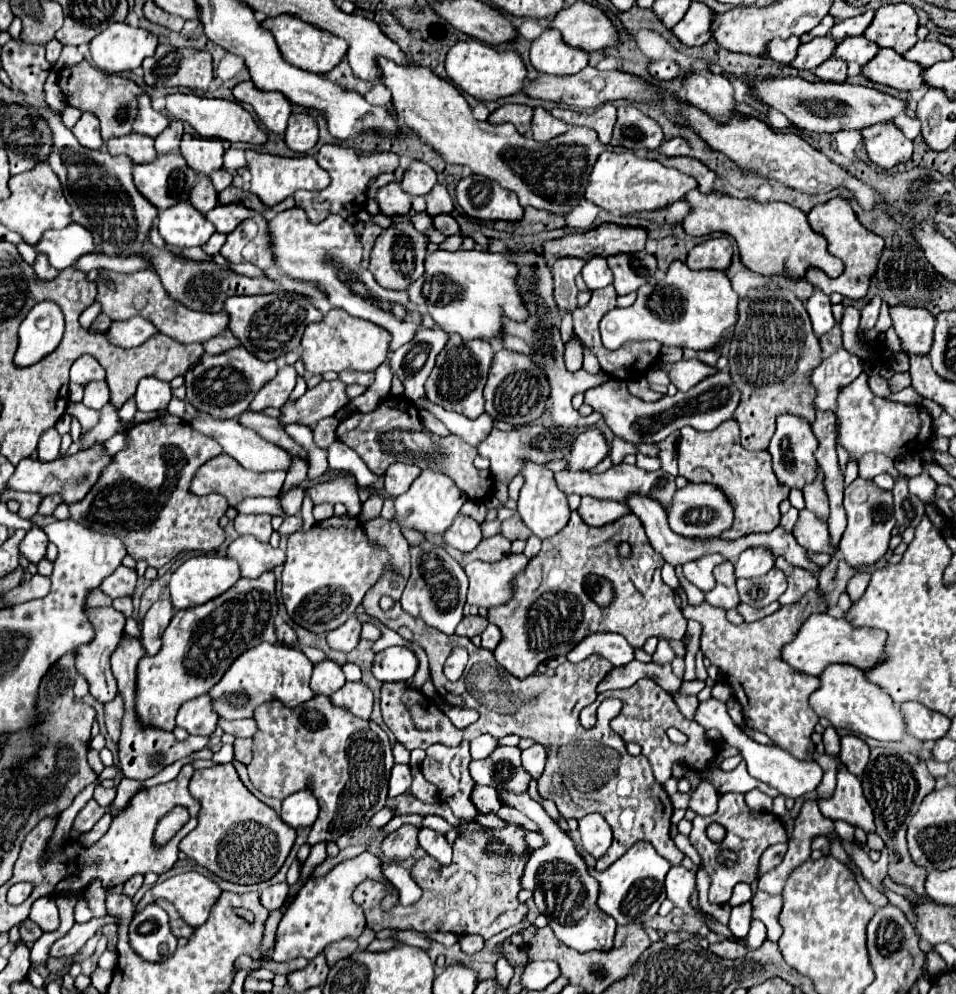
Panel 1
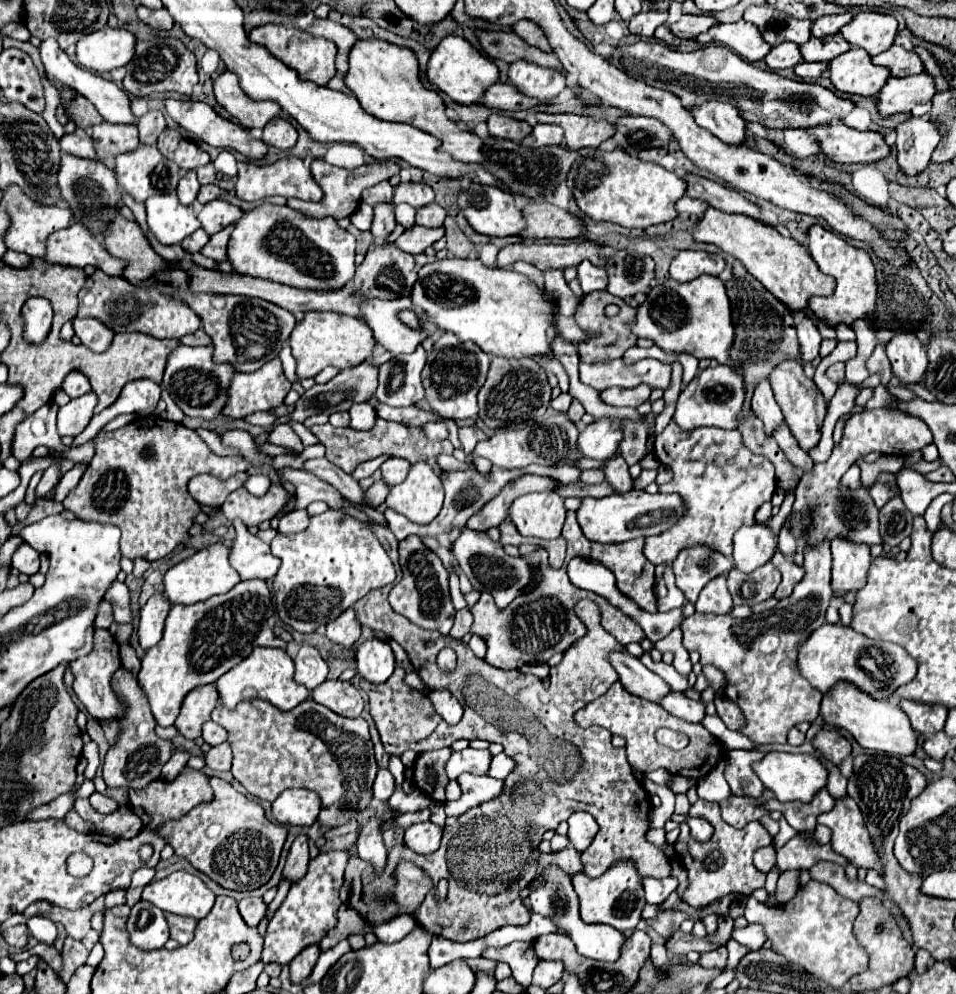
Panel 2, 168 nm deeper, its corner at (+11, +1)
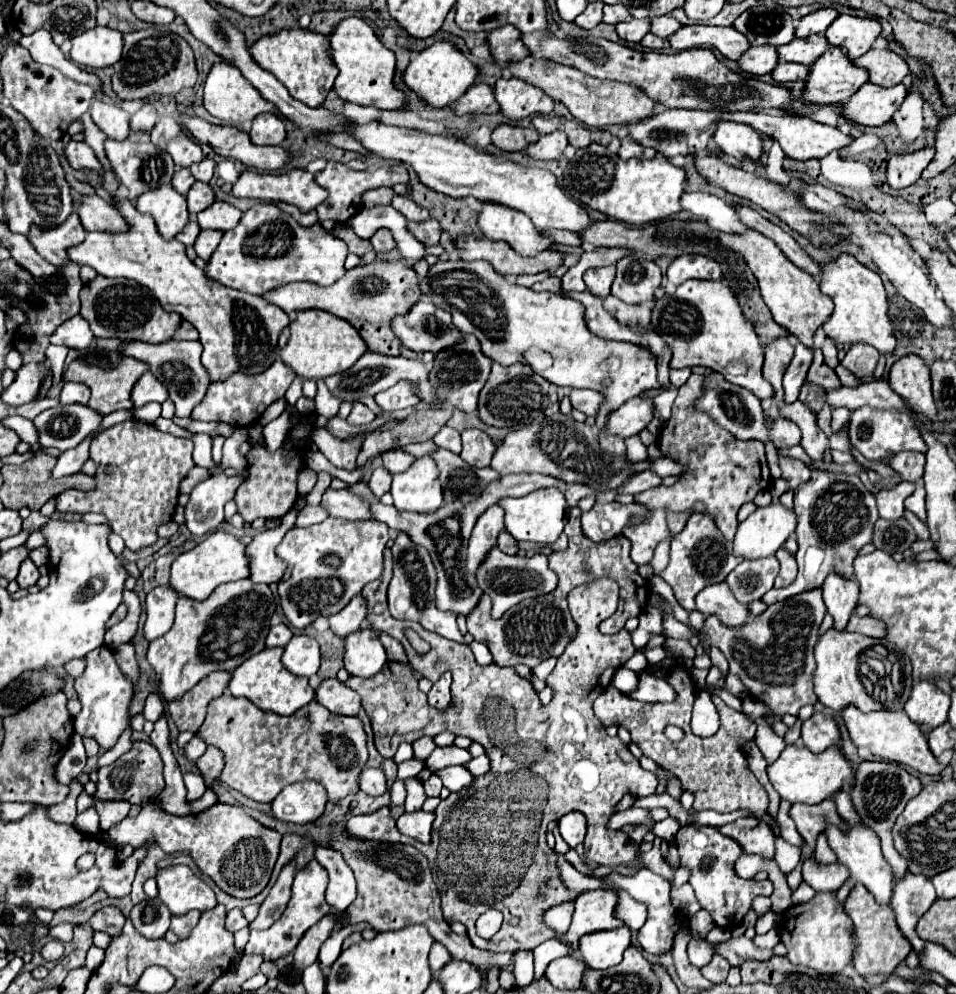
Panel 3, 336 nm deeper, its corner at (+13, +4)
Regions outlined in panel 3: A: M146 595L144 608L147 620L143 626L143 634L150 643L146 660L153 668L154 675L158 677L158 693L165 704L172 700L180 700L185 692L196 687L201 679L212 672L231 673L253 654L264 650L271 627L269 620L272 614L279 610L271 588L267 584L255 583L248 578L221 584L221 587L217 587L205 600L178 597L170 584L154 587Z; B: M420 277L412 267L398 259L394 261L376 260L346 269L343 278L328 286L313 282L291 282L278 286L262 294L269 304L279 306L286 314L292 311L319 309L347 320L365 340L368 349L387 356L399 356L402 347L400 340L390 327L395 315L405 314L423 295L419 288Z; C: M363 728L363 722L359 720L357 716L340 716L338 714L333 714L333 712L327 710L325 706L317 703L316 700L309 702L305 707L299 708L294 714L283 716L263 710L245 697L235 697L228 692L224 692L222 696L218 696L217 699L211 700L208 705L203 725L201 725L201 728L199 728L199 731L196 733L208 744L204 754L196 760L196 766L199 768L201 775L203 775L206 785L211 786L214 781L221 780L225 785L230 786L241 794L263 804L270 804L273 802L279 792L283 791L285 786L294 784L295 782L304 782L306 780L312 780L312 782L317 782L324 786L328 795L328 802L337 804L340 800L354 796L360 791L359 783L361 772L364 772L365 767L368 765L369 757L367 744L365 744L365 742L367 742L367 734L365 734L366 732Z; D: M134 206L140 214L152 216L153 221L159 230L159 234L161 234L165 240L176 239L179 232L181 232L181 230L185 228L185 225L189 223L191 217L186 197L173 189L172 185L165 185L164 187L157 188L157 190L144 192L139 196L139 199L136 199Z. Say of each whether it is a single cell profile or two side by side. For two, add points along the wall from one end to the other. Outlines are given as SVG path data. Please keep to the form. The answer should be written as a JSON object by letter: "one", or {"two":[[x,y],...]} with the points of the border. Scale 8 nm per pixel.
{"A":{"two":[[178,597],[175,602],[171,627],[150,643]]},"B":"one","C":{"two":[[208,745],[215,745],[223,755],[223,766],[219,779]]},"D":"one"}

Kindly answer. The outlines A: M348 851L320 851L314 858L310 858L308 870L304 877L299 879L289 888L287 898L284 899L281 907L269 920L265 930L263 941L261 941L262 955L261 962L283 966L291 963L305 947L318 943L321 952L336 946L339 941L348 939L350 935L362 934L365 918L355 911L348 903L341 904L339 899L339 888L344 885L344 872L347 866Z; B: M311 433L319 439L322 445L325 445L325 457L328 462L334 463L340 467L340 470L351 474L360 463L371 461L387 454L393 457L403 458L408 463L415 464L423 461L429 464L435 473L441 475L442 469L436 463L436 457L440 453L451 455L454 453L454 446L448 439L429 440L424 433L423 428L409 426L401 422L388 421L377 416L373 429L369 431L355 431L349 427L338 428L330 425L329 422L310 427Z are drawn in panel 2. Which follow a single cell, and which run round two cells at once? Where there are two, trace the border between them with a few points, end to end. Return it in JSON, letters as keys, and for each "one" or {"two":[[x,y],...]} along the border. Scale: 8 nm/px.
{"A":{"two":[[342,904],[336,910],[336,923],[320,939],[318,944]]},"B":"one"}

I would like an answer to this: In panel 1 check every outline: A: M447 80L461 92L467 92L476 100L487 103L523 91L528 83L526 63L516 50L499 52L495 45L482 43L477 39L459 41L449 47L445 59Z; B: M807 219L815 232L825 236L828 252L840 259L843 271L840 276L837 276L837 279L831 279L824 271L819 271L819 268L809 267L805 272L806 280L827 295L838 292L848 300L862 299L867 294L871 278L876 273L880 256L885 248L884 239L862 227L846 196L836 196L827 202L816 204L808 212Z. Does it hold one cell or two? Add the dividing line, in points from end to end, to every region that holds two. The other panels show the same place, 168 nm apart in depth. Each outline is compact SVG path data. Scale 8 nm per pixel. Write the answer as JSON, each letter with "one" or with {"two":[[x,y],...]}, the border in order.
{"A":"one","B":"one"}

